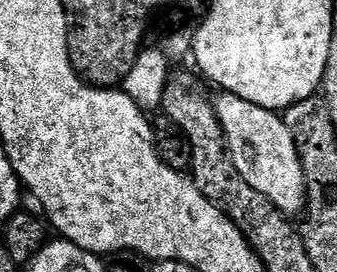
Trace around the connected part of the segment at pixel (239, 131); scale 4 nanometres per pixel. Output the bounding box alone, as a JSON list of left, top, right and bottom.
[213,93,305,216]

